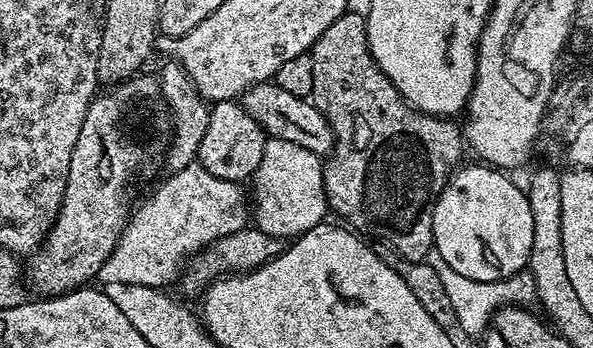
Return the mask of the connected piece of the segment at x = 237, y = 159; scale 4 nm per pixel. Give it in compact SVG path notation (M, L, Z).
M240 101L218 102L210 109L207 133L203 135L203 144L199 144L197 161L203 168L207 168L207 172L211 172L211 176L219 176L219 180L231 180L241 184L244 183L244 178L245 181L252 179L253 174L259 168L259 160L263 160L263 148L266 141L265 130L247 113Z

